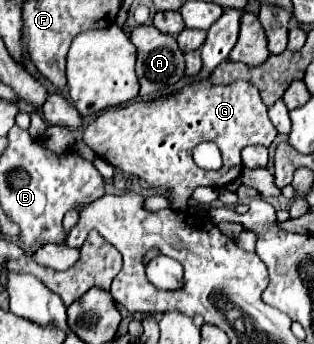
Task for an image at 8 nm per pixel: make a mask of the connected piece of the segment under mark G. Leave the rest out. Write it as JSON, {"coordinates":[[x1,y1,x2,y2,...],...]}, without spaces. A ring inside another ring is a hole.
{"coordinates":[[206,79,198,83,190,83,170,99,158,99,152,103,128,103,122,107,102,111,84,129,84,143,92,147,98,157,106,159,108,163,120,167,126,173,144,179,154,187,168,187,170,201,172,201,170,207,174,211,186,211,186,201,190,199,192,191,200,185,212,189,224,189,226,185,234,183,242,175,240,151,246,145,270,147,274,139,276,139,276,129,270,125,270,119,266,115,266,105,262,103,258,89,248,81,236,81,232,85,222,85,222,87,210,85],[202,141,214,141,218,145,224,159,218,171,200,169,194,162,192,156,194,147,200,145]]}

